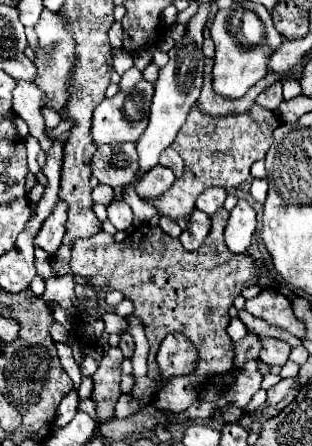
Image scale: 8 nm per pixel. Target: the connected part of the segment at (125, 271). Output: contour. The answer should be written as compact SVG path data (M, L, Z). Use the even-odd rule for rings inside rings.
M220 208L214 216L212 216L212 230L206 236L206 242L194 250L188 252L184 250L184 246L180 244L178 238L168 236L160 226L148 226L142 224L138 226L124 242L114 242L114 238L106 232L98 232L96 236L90 238L80 238L72 242L72 258L70 258L70 268L74 274L78 276L86 276L90 278L90 286L94 290L100 288L108 288L108 290L120 290L128 300L134 302L134 314L138 318L144 320L146 324L146 338L150 342L150 354L148 354L148 376L150 378L158 378L158 364L156 364L156 352L160 342L166 338L166 334L170 332L182 332L186 334L194 346L200 352L200 360L198 360L198 368L192 376L182 376L176 380L168 380L164 384L164 388L156 394L154 398L154 406L162 408L162 410L170 410L170 412L184 412L196 398L198 392L196 388L214 374L224 374L232 368L232 360L234 360L234 346L230 336L226 334L230 316L228 316L228 308L232 306L232 300L236 296L240 296L240 292L252 284L256 284L256 274L262 268L256 260L252 260L250 256L242 254L232 254L226 244L224 244L224 226L228 222L228 212L224 208Z

